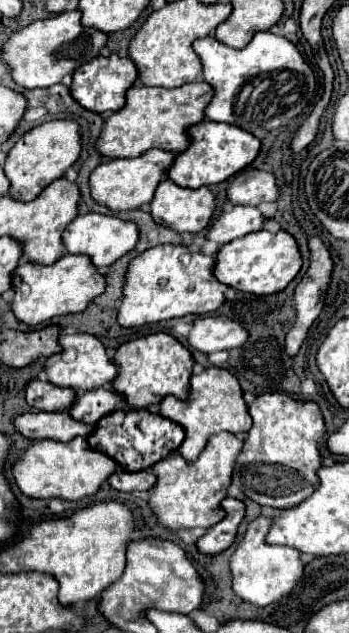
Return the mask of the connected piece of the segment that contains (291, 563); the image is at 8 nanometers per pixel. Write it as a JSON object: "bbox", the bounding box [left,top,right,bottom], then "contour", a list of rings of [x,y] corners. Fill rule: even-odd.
{"bbox":[230,515,306,607],"contour":[[[260,515],[258,519],[254,519],[248,525],[246,537],[238,543],[238,549],[234,551],[234,555],[230,559],[234,593],[238,597],[242,597],[244,601],[254,603],[258,607],[266,607],[268,603],[280,601],[282,597],[290,595],[306,571],[306,563],[302,561],[302,553],[298,549],[266,543],[266,535],[268,535],[272,523],[274,523],[274,519],[270,515]]]}

